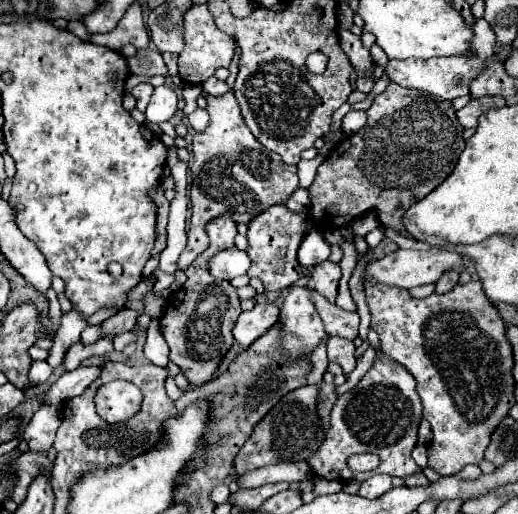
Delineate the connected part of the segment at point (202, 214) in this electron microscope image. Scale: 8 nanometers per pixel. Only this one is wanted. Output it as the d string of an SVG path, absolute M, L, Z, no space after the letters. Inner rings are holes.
M232 91L220 97L206 95L206 111L210 115L210 123L204 131L194 133L192 139L192 217L188 227L188 243L178 259L180 271L186 271L190 263L208 247L208 235L204 233L208 219L218 217L220 213L228 213L236 223L246 225L256 213L260 213L260 209L284 203L298 189L298 169L284 165L280 155L268 151L256 141L240 115L240 107Z

